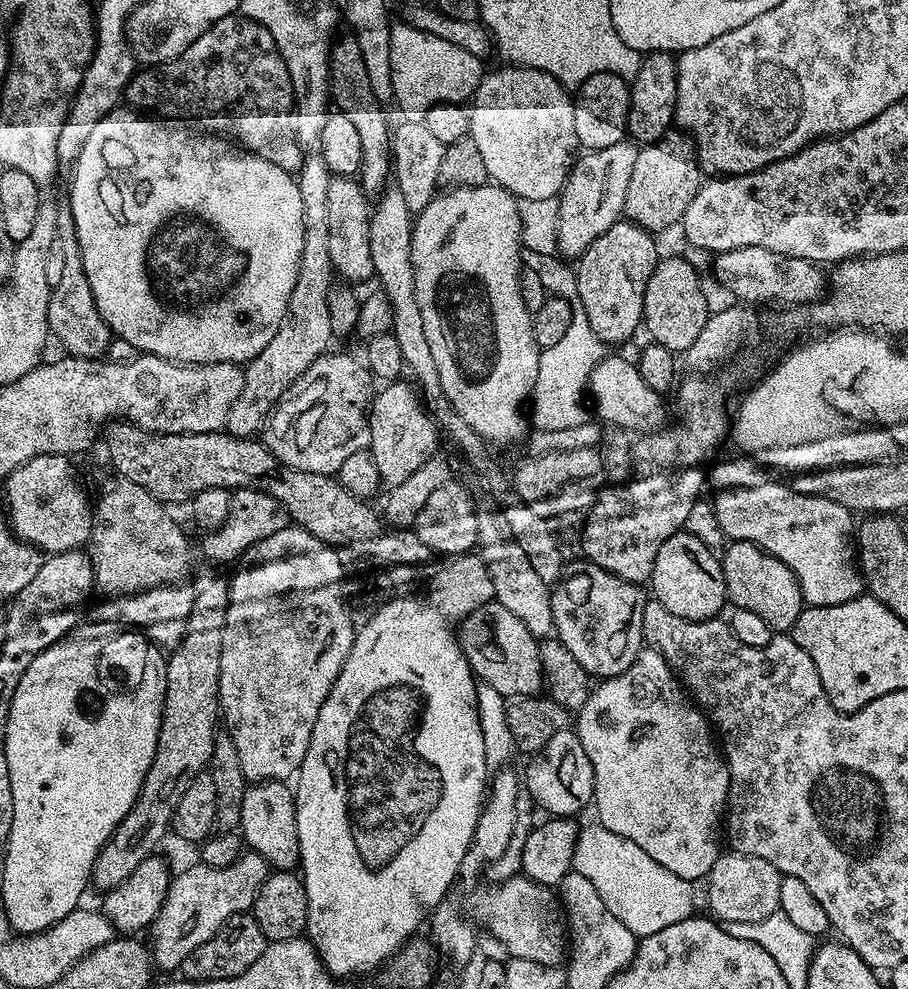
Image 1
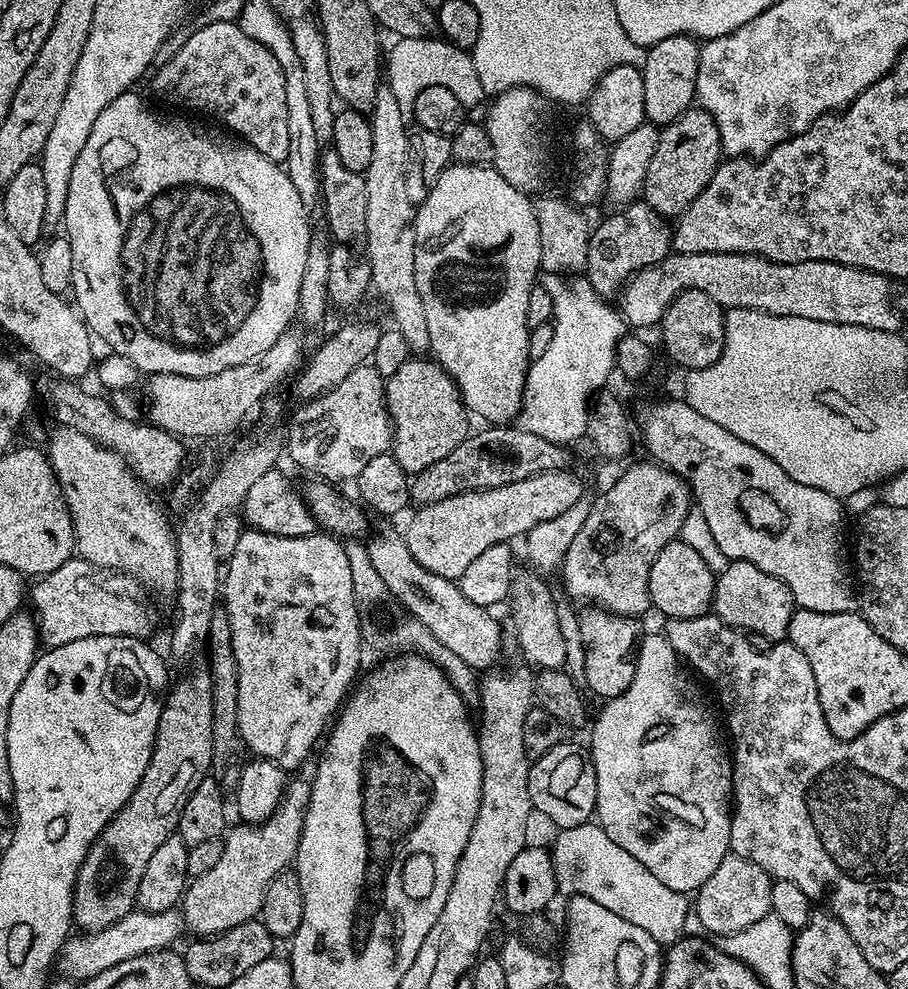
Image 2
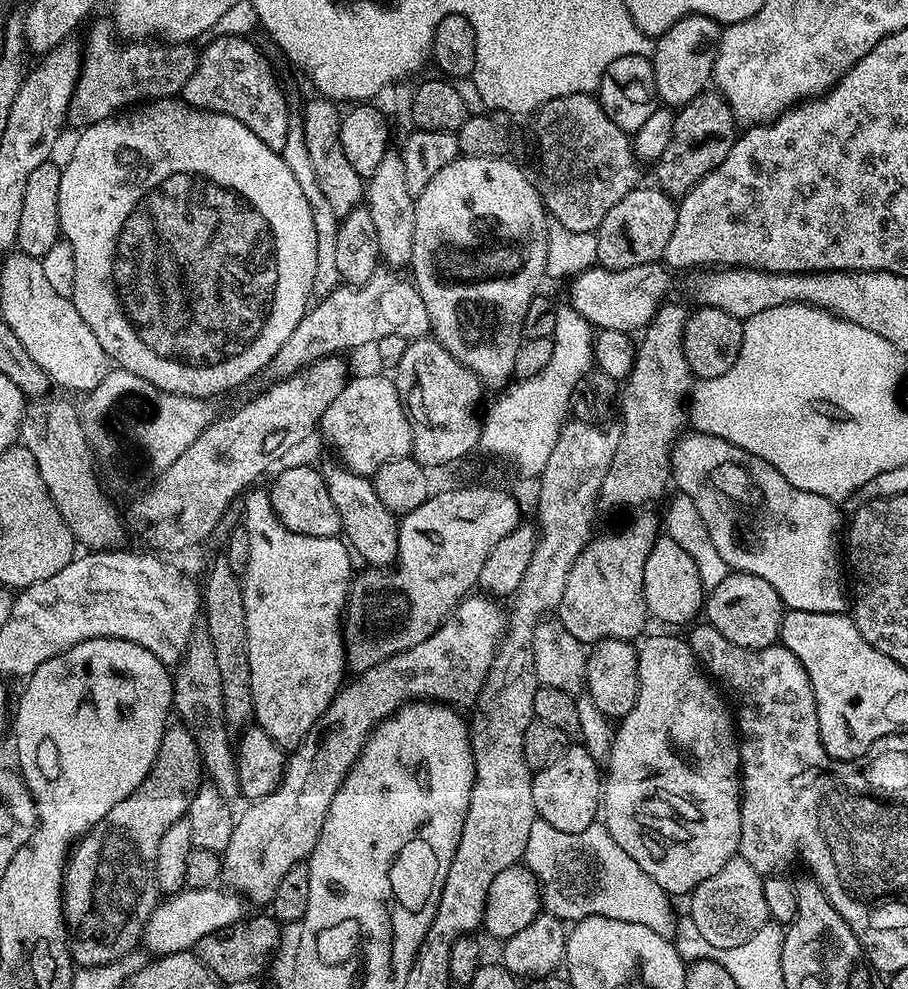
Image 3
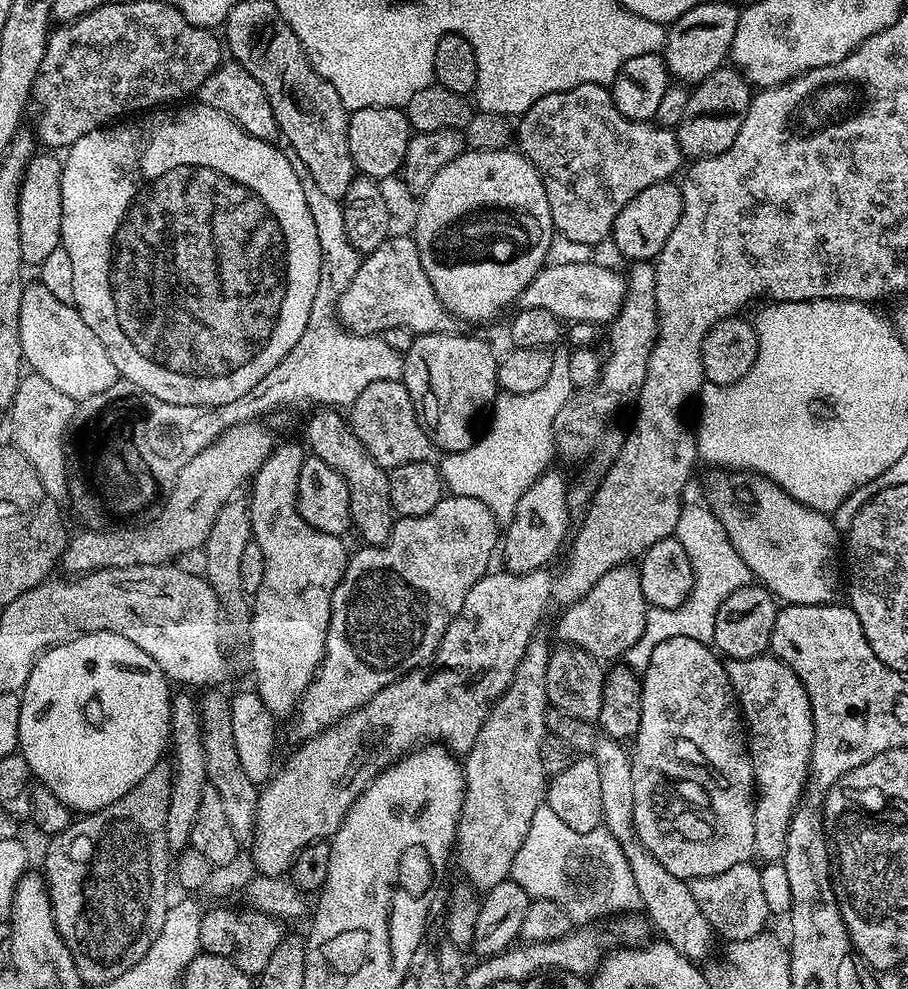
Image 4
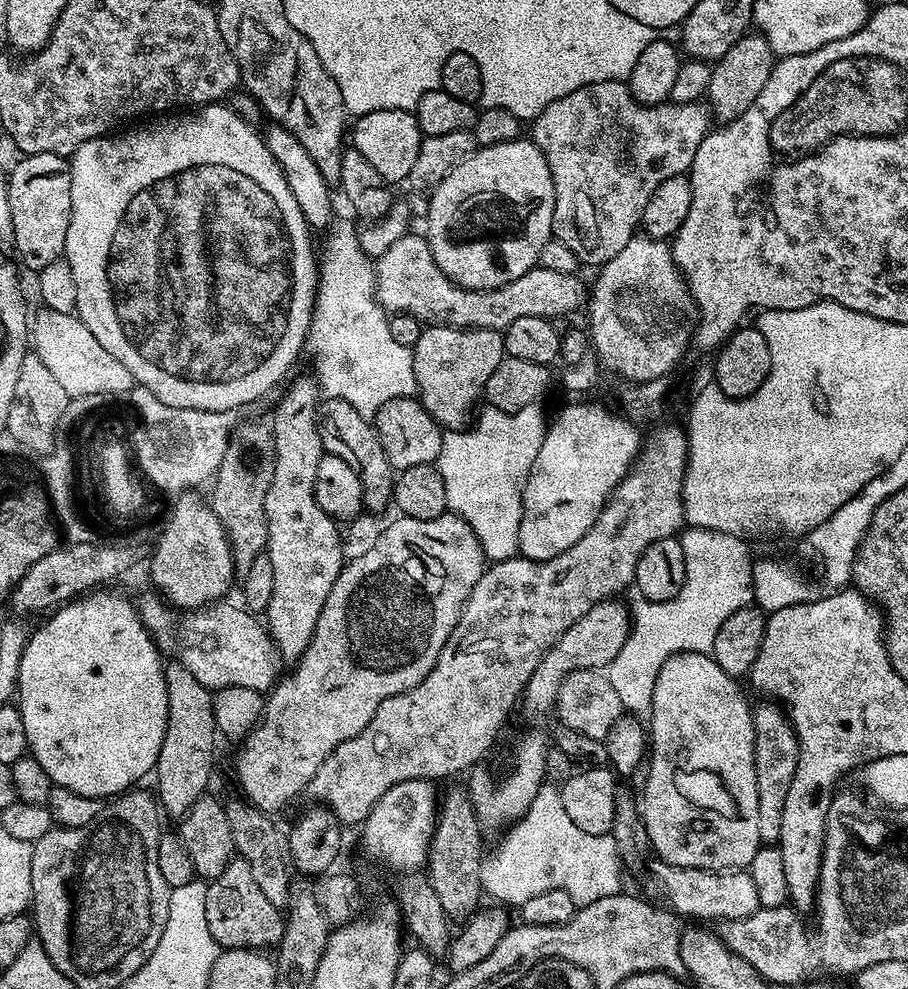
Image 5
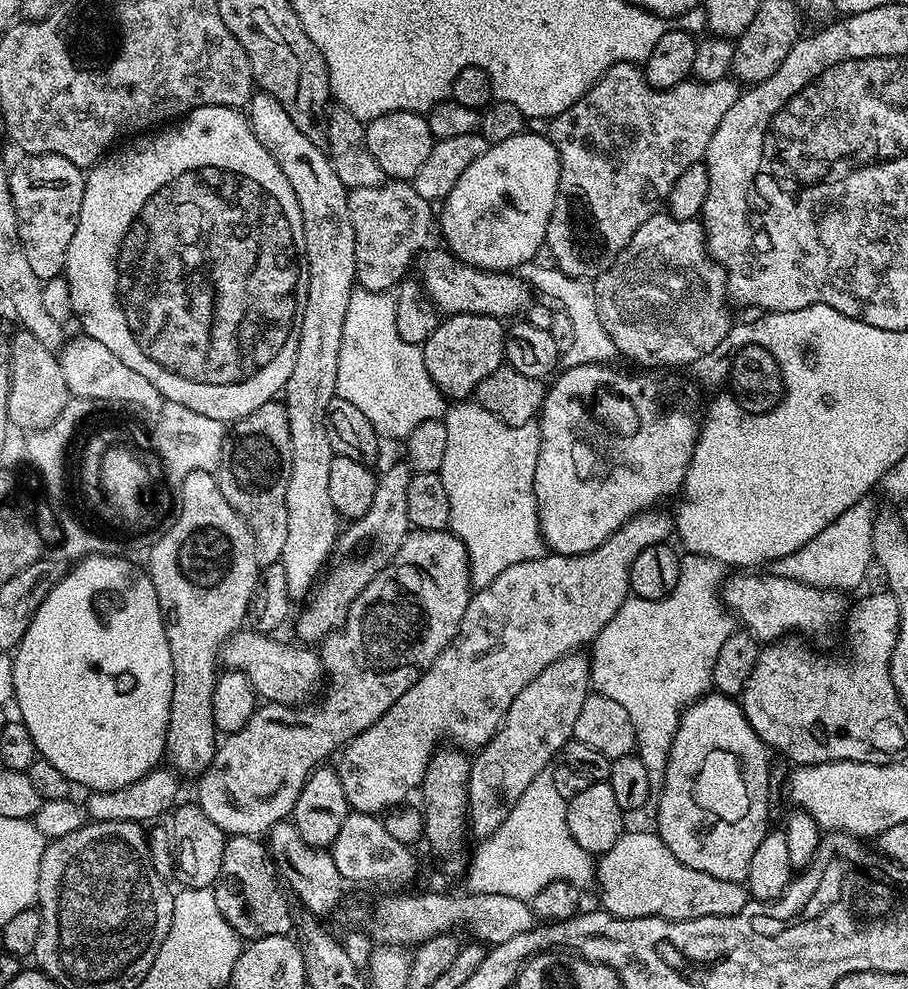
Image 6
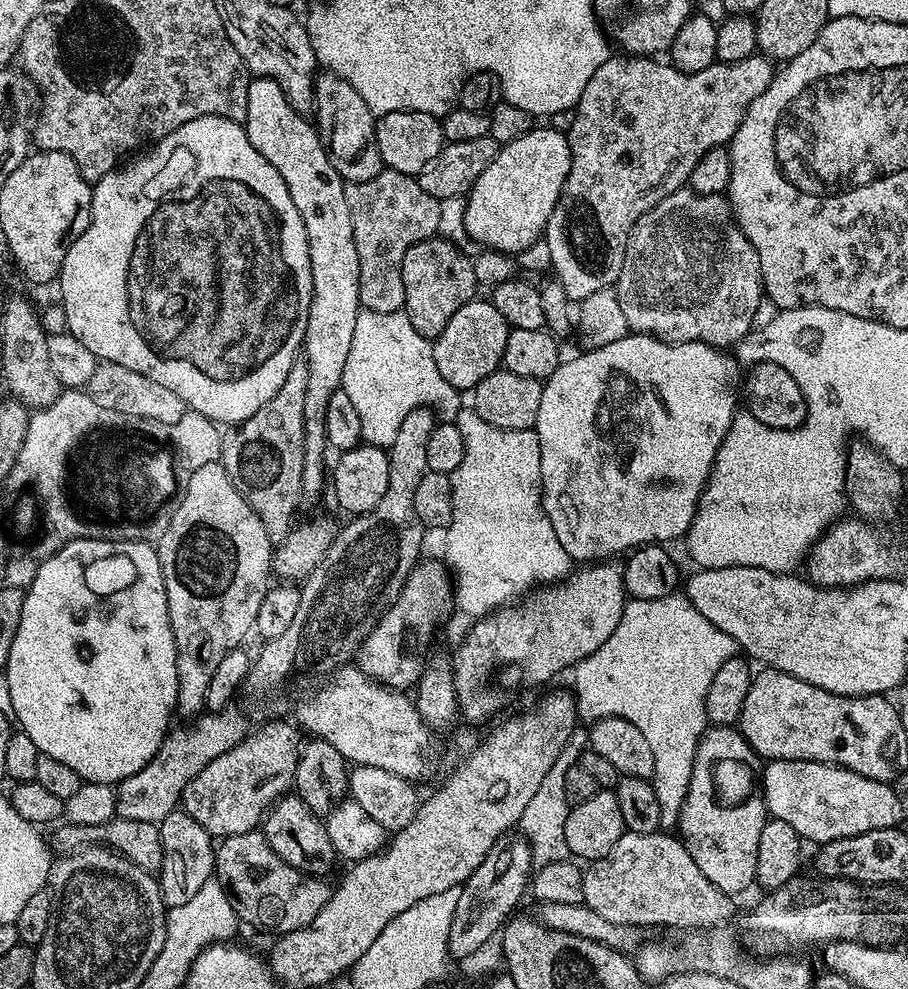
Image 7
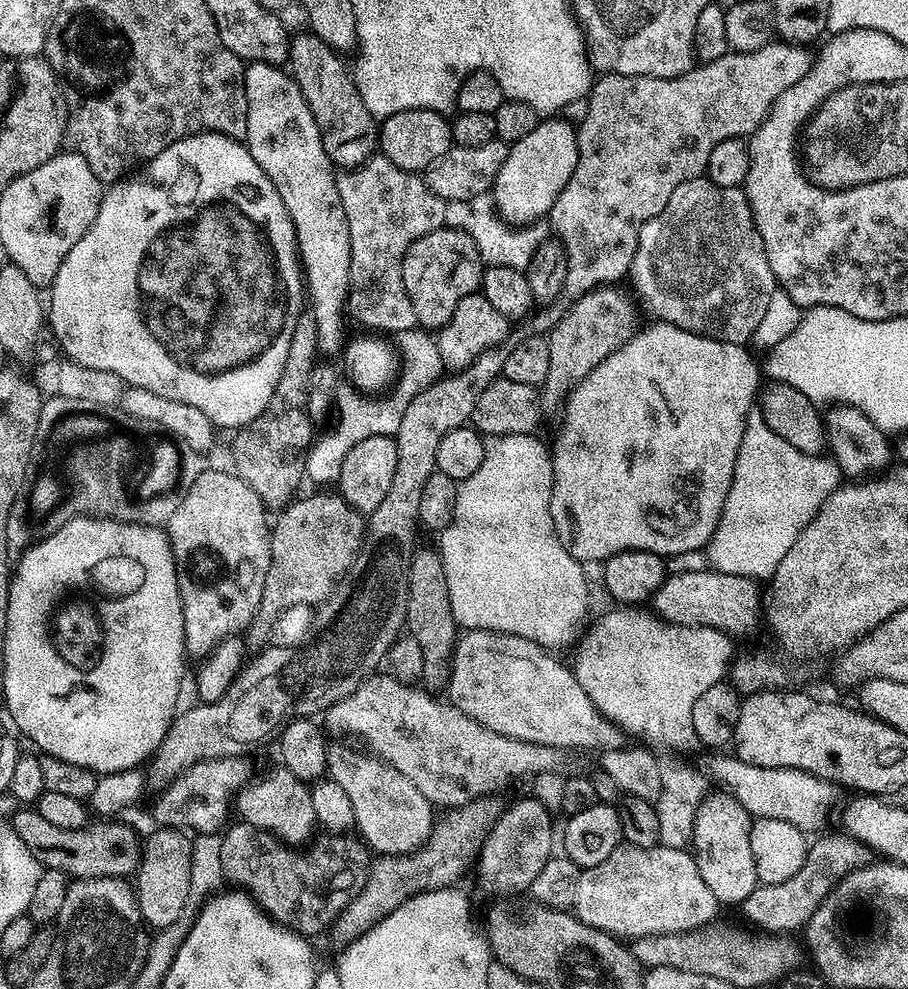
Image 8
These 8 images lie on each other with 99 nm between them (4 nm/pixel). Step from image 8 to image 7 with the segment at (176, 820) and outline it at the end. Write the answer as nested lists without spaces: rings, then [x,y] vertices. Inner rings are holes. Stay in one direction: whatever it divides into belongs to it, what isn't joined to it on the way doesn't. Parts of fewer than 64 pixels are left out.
[[[272,720],[260,729],[249,731],[242,742],[226,754],[214,758],[186,786],[182,811],[190,814],[213,838],[253,831],[268,814],[268,809],[296,782],[296,760],[302,747],[302,732],[295,723]]]

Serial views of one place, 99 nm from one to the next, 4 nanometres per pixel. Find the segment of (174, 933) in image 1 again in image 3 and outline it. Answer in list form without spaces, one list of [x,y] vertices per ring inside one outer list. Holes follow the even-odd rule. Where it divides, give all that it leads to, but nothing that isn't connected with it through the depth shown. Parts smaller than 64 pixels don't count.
[[[484,594],[476,595],[465,596],[458,605],[460,616],[445,620],[426,642],[386,658],[386,662],[352,678],[356,680],[349,679],[322,718],[310,726],[306,738],[291,749],[280,785],[262,799],[251,801],[248,809],[239,813],[234,834],[230,834],[230,846],[222,853],[223,879],[228,879],[237,893],[256,904],[267,905],[286,870],[307,861],[318,834],[322,834],[334,794],[338,794],[369,735],[386,717],[409,702],[475,705],[508,632],[506,608],[500,605],[503,603]]]

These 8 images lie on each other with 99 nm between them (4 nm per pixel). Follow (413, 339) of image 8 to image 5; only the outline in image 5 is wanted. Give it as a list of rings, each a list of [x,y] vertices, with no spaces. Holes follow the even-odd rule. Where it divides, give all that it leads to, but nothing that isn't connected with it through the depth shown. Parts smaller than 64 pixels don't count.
[[[336,218],[328,225],[326,235],[324,254],[327,261],[318,268],[318,295],[310,329],[314,340],[316,336],[314,376],[325,397],[344,399],[360,413],[375,414],[397,400],[417,395],[412,350],[394,342],[390,334],[390,316],[376,300],[376,273],[373,263],[360,246],[357,225]]]

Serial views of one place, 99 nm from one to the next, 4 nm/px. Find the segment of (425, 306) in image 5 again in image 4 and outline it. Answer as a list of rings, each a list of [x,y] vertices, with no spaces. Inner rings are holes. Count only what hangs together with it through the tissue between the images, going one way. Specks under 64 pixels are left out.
[[[389,235],[388,239],[382,242],[382,246],[378,246],[378,250],[367,253],[361,259],[358,274],[354,274],[350,286],[340,295],[338,301],[339,323],[348,331],[356,333],[357,336],[383,334],[391,328],[405,328],[413,334],[422,336],[453,331],[457,327],[455,324],[458,324],[457,317],[448,312],[444,303],[438,298],[438,294],[434,294],[434,286],[430,282],[430,278],[426,278],[426,270],[422,270],[415,239],[411,235],[396,235]],[[597,262],[578,265],[552,265],[540,269],[540,273],[526,286],[518,304],[520,308],[550,310],[561,322],[573,320],[576,324],[607,325],[624,305],[628,281],[623,275],[603,268]]]

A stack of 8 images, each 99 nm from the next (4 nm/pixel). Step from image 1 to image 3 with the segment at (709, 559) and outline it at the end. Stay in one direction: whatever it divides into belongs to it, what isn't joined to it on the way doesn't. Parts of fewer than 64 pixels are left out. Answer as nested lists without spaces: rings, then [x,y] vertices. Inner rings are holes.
[[[667,534],[656,537],[654,546],[650,550],[650,558],[646,558],[646,570],[644,571],[644,601],[648,607],[649,617],[653,621],[661,620],[664,624],[686,624],[690,620],[695,621],[696,615],[701,615],[706,604],[706,589],[702,586],[702,578],[698,578],[698,566],[694,566],[690,554],[678,546],[678,542],[671,540]]]

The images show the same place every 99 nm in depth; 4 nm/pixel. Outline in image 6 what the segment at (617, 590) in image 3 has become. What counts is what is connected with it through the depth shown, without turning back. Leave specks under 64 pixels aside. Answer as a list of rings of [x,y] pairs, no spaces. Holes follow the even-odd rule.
[[[569,654],[558,662],[550,662],[550,666],[514,698],[494,738],[475,753],[468,783],[473,837],[492,836],[508,817],[509,808],[522,798],[526,786],[553,763],[552,755],[563,753],[565,744],[573,739],[572,727],[590,688],[590,660],[587,655],[580,655],[584,654]]]

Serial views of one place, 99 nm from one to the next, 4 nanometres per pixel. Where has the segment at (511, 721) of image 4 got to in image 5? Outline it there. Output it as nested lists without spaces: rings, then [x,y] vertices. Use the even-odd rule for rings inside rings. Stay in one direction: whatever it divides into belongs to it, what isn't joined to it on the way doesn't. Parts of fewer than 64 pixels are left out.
[[[528,736],[516,748],[516,757],[512,760],[512,772],[508,772],[501,778],[498,784],[492,781],[490,773],[484,766],[471,769],[466,780],[468,795],[472,797],[472,806],[476,811],[477,818],[485,829],[496,828],[503,820],[515,822],[523,816],[540,789],[545,783],[544,775],[544,753],[546,743],[540,736]]]

